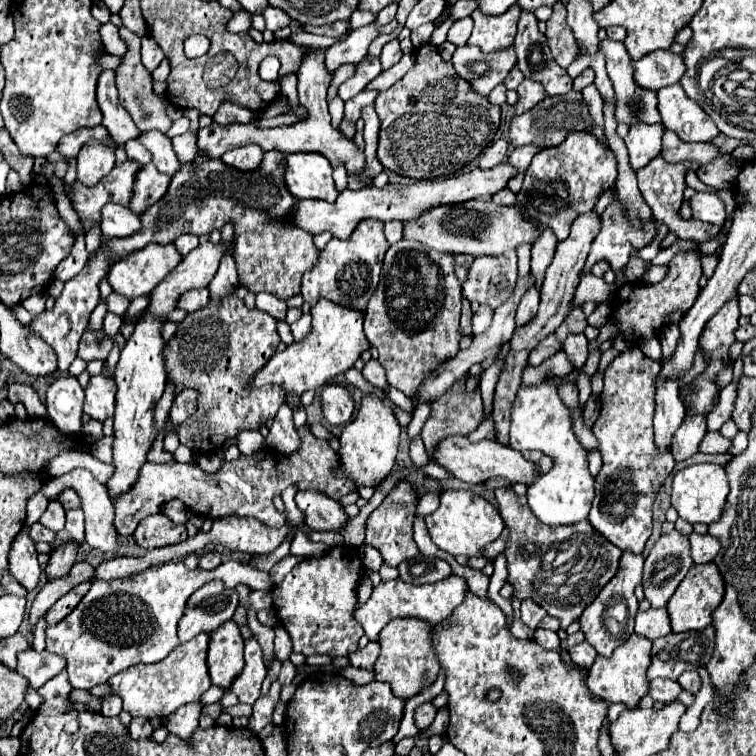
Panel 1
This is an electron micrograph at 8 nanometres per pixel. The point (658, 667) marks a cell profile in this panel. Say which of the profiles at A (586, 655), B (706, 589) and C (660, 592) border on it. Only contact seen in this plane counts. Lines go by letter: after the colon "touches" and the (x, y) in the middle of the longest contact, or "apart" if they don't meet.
A: apart
B: touches (691, 630)
C: apart

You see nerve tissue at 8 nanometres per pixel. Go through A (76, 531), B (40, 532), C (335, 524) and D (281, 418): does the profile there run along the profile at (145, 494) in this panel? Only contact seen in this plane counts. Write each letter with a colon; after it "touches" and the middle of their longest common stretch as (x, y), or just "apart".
A: apart
B: apart
C: touches (319, 491)
D: touches (283, 453)

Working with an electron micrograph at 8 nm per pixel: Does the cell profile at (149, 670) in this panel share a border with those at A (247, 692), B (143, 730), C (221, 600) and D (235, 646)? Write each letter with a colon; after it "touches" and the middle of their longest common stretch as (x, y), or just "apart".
A: apart
B: touches (142, 715)
C: touches (195, 636)
D: touches (206, 659)

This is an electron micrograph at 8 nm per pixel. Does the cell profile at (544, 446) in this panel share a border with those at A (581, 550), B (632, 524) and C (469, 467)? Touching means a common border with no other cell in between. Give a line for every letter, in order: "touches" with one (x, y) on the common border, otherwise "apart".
A: touches (548, 523)
B: touches (593, 498)
C: touches (514, 448)

